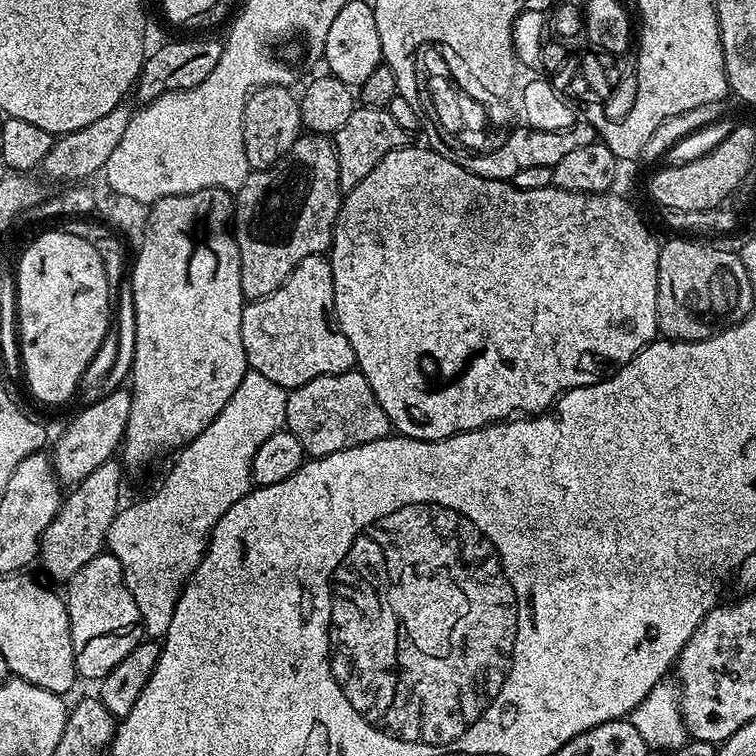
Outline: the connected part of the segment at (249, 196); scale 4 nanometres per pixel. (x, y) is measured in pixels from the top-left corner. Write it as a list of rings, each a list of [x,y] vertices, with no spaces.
[[[301,134],[288,155],[269,169],[249,171],[246,182],[234,196],[234,235],[240,255],[242,294],[245,301],[261,300],[286,278],[302,262],[304,256],[318,256],[332,247],[332,231],[340,213],[342,189],[338,178],[338,154],[336,145],[327,136]]]

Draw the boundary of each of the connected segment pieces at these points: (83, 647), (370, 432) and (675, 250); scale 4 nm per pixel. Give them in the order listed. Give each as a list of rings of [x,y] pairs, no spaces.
[[[107,550],[99,556],[90,558],[90,562],[86,562],[86,566],[82,566],[82,570],[78,570],[78,574],[74,574],[71,580],[67,581],[66,588],[77,677],[84,679],[85,676],[88,680],[99,682],[106,674],[110,674],[110,670],[114,670],[114,666],[118,666],[118,662],[122,662],[122,658],[126,658],[126,654],[130,654],[130,650],[134,650],[136,644],[145,639],[146,633],[140,622],[138,606],[134,606],[134,598],[124,581],[122,562],[118,562],[118,558],[114,558]]]
[[[358,370],[326,374],[288,392],[286,431],[302,442],[309,457],[329,456],[366,442],[378,442],[393,431],[386,410],[374,398],[370,382]]]
[[[664,240],[658,254],[658,302],[656,326],[665,340],[705,340],[717,336],[742,322],[754,310],[754,293],[750,290],[750,277],[742,266],[739,251],[727,252],[712,244],[699,244],[696,240]]]

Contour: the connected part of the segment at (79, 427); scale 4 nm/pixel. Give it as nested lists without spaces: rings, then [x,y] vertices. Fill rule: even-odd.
[[[127,387],[116,388],[101,400],[84,408],[68,424],[68,429],[56,440],[56,449],[51,449],[50,459],[61,481],[79,482],[86,479],[102,462],[113,459],[124,442],[126,422],[130,418],[131,391]]]

